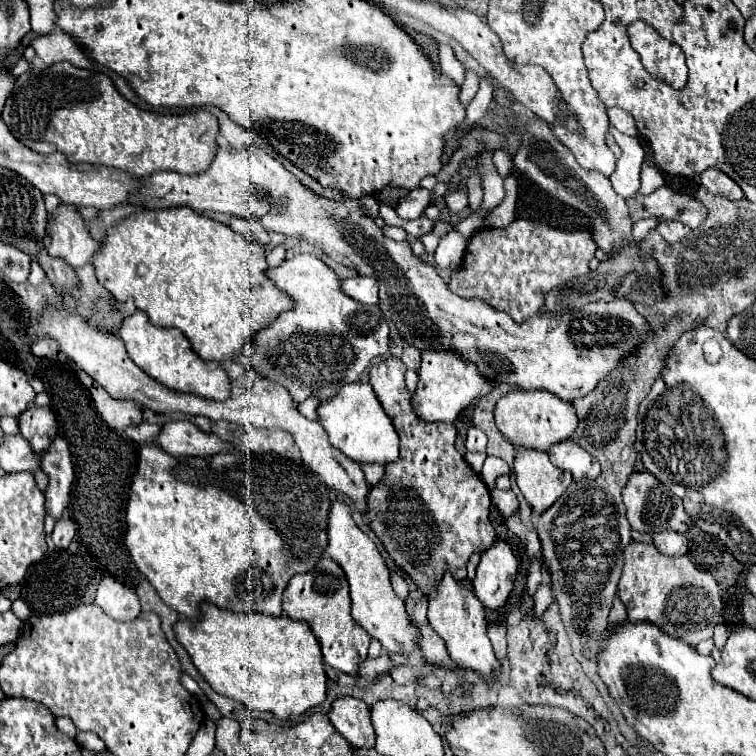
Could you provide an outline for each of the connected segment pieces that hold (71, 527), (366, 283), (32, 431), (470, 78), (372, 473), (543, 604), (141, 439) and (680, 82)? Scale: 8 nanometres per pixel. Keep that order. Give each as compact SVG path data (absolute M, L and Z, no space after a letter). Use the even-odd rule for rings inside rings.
M65 518L65 520L59 520L55 524L55 530L53 530L51 538L53 538L57 548L67 548L71 544L75 532L77 532L77 524L71 518Z
M355 276L355 278L345 278L341 280L341 288L347 296L351 296L357 302L363 304L377 304L377 284L371 276Z
M29 406L25 412L21 412L17 422L19 432L27 438L33 452L37 454L45 452L49 442L57 436L57 420L49 408Z
M467 72L467 78L465 78L465 82L461 86L461 92L459 92L459 102L463 106L469 106L469 102L477 94L477 90L479 90L479 76L475 72Z
M361 464L365 476L367 476L367 482L373 486L373 484L379 484L385 476L385 468L379 466L379 464Z
M541 582L537 586L537 590L533 594L533 602L535 602L535 608L533 608L535 614L543 614L549 608L549 604L553 602L553 594L551 594L551 586L547 582Z
M141 422L141 424L135 424L135 426L127 426L125 430L125 436L133 442L139 442L139 444L149 444L153 442L153 438L159 434L159 426L155 424L149 424L149 422Z
M635 20L629 28L629 40L633 48L639 52L643 66L649 74L657 76L659 80L665 80L673 88L683 88L687 80L687 66L685 66L685 54L683 50L661 38L647 22Z

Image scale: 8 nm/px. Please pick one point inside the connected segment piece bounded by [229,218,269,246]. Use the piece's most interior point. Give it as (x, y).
(250, 228)

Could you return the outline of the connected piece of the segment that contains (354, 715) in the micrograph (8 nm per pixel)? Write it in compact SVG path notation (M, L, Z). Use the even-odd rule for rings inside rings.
M339 698L327 714L337 732L341 732L353 748L373 748L375 730L369 706L359 698Z

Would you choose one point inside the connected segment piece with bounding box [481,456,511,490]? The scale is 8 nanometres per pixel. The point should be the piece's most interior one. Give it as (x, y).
(493, 467)

